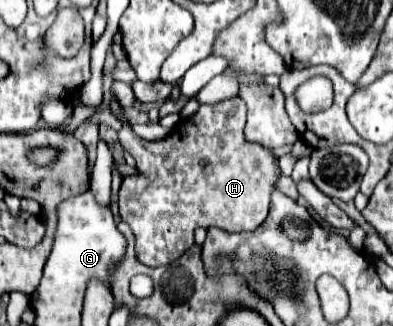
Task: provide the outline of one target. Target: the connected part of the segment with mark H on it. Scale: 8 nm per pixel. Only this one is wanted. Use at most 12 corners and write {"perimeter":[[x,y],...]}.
{"perimeter":[[242,98],[202,104],[148,142],[122,118],[140,176],[120,216],[156,268],[198,226],[254,230],[276,168],[244,140]]}

